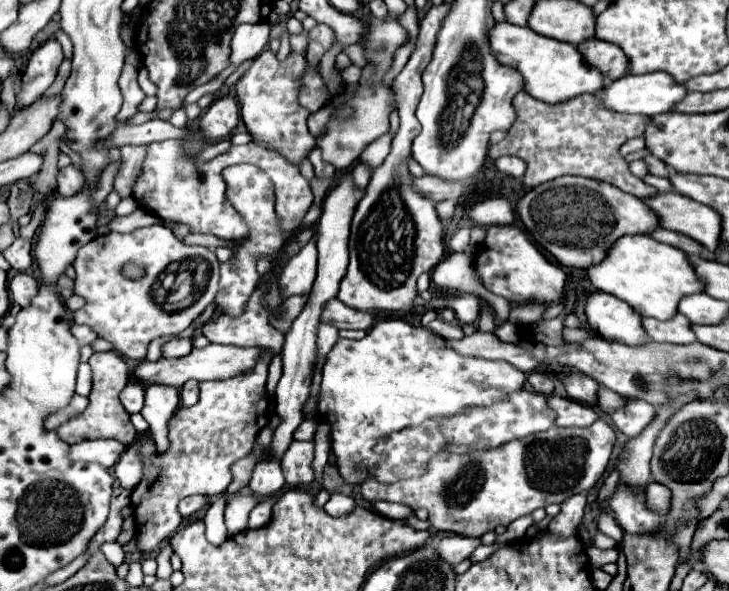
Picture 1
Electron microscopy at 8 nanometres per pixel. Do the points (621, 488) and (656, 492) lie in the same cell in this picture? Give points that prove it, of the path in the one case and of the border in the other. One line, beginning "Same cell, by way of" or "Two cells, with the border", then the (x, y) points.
Two cells, with the border (644, 489), (646, 492), (648, 507), (652, 511), (655, 511), (656, 513), (659, 513), (661, 516), (663, 516)

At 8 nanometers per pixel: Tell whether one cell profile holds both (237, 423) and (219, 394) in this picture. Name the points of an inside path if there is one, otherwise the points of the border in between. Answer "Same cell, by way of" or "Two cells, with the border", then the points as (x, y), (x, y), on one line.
Same cell, by way of (229, 395)

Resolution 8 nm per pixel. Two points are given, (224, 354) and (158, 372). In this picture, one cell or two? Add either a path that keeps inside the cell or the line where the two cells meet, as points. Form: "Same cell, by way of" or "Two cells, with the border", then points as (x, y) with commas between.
Same cell, by way of (176, 376)

